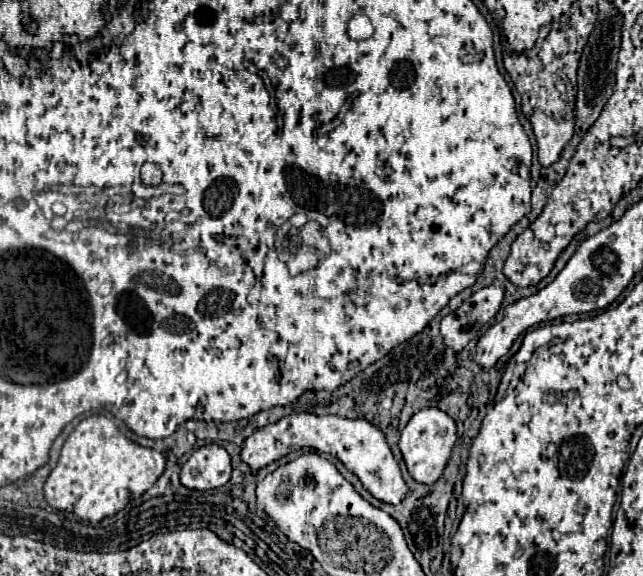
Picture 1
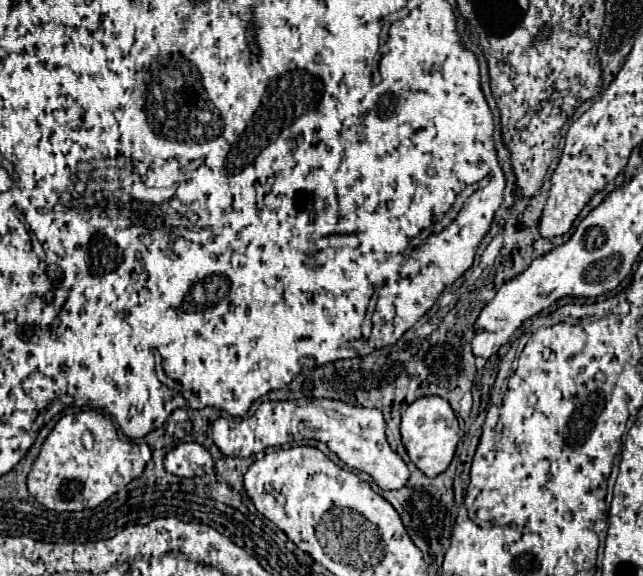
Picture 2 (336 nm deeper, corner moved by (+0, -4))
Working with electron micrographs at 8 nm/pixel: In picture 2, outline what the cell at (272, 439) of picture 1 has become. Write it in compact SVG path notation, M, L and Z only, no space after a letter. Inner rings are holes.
M301 398L297 402L293 400L267 400L263 402L257 412L249 418L219 418L213 422L213 442L219 446L219 450L227 456L239 456L239 458L245 458L245 456L251 456L251 454L257 454L257 452L263 452L265 448L269 446L283 446L283 444L289 444L293 440L321 440L323 444L329 446L331 452L335 452L347 466L355 468L355 470L361 470L361 472L367 472L369 476L373 476L373 480L379 484L379 488L383 490L397 490L397 488L403 488L407 484L407 478L409 478L409 468L407 464L401 460L399 454L395 454L387 440L385 440L385 420L383 420L383 414L381 410L377 408L361 408L361 406L351 406L351 404L345 404L341 400L331 400L331 398Z

